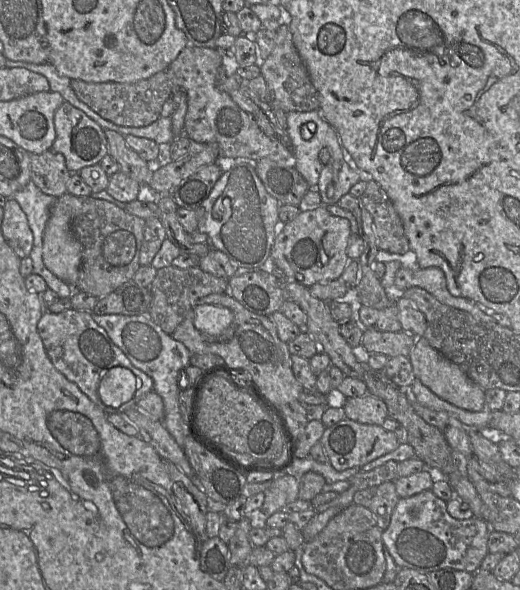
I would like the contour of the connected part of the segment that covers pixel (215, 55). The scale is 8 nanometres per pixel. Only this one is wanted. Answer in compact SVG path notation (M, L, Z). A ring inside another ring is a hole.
M187 45L170 63L165 72L173 83L173 89L180 88L187 96L183 134L198 143L213 143L219 147L220 156L247 159L256 162L268 158L286 162L295 167L291 148L267 136L255 120L244 112L227 94L217 86L217 76L222 67L222 51Z

